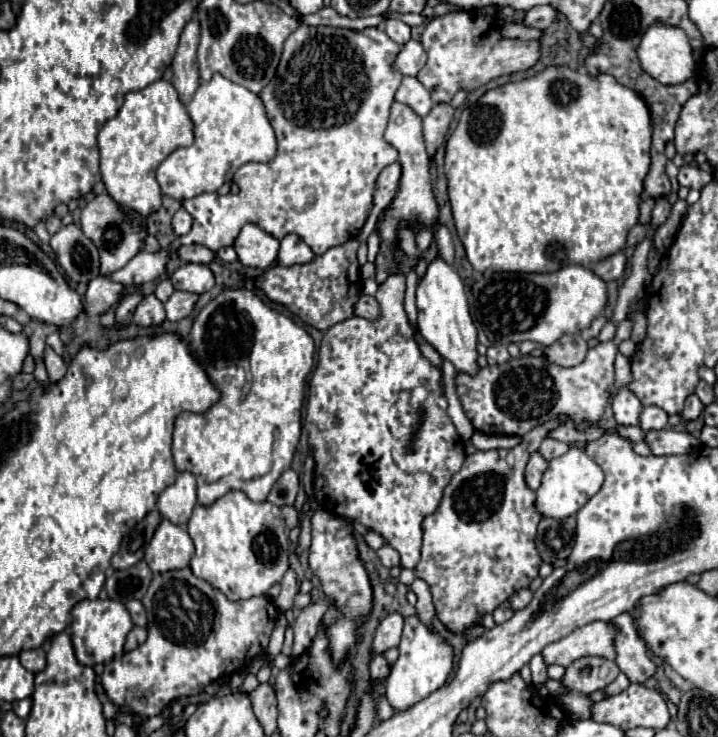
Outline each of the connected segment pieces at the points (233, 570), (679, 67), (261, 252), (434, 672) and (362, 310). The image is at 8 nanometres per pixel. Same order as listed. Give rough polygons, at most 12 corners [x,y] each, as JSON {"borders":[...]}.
{"borders":[[[231,490],[197,504],[191,570],[231,600],[289,568],[281,510]],[[653,24],[639,60],[657,82],[695,74],[693,48],[681,28]],[[245,224],[233,248],[239,262],[267,270],[279,254],[279,240],[257,224]],[[405,618],[387,700],[411,708],[439,690],[453,650]],[[361,294],[355,304],[355,316],[379,316],[379,304],[373,296]]]}

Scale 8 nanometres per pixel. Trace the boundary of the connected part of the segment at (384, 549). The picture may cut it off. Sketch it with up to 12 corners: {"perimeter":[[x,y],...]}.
{"perimeter":[[389,544],[377,550],[385,568],[399,566],[399,552]]}

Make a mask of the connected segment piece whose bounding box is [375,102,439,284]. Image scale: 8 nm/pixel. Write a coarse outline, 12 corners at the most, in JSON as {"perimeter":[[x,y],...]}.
{"perimeter":[[393,102],[385,140],[399,190],[377,224],[377,284],[401,272],[401,222],[437,222],[421,118]]}

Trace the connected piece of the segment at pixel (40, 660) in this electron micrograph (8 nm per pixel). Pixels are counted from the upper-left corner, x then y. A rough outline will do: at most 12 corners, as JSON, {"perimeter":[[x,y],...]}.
{"perimeter":[[43,648],[21,652],[19,660],[29,672],[47,666]]}

